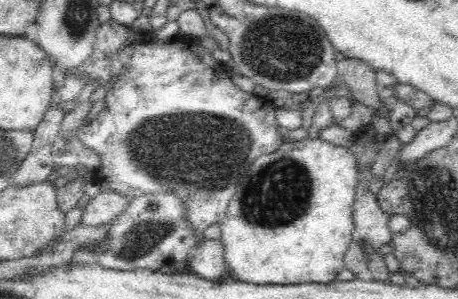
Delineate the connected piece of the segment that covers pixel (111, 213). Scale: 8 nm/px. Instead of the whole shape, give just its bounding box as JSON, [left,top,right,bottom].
[79,188,131,228]

